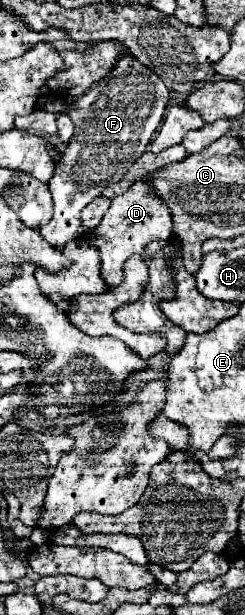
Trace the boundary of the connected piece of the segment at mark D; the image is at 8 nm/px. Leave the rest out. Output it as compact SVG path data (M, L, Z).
M135 182L125 194L111 200L111 208L107 210L101 224L91 232L93 244L101 254L101 272L105 282L113 288L123 282L125 262L133 254L143 254L145 246L153 240L167 240L173 236L173 222L169 208L149 190L147 182Z

